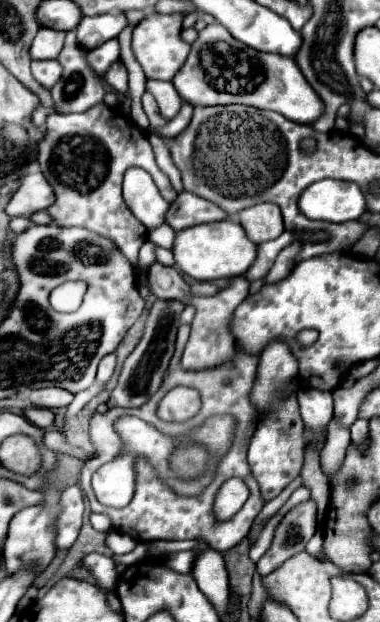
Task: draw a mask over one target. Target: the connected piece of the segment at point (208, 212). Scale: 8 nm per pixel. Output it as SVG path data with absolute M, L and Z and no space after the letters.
M181 192L167 212L167 224L175 232L197 226L197 224L219 222L225 218L229 218L227 212L223 212L217 204L211 204L209 200L191 192Z

